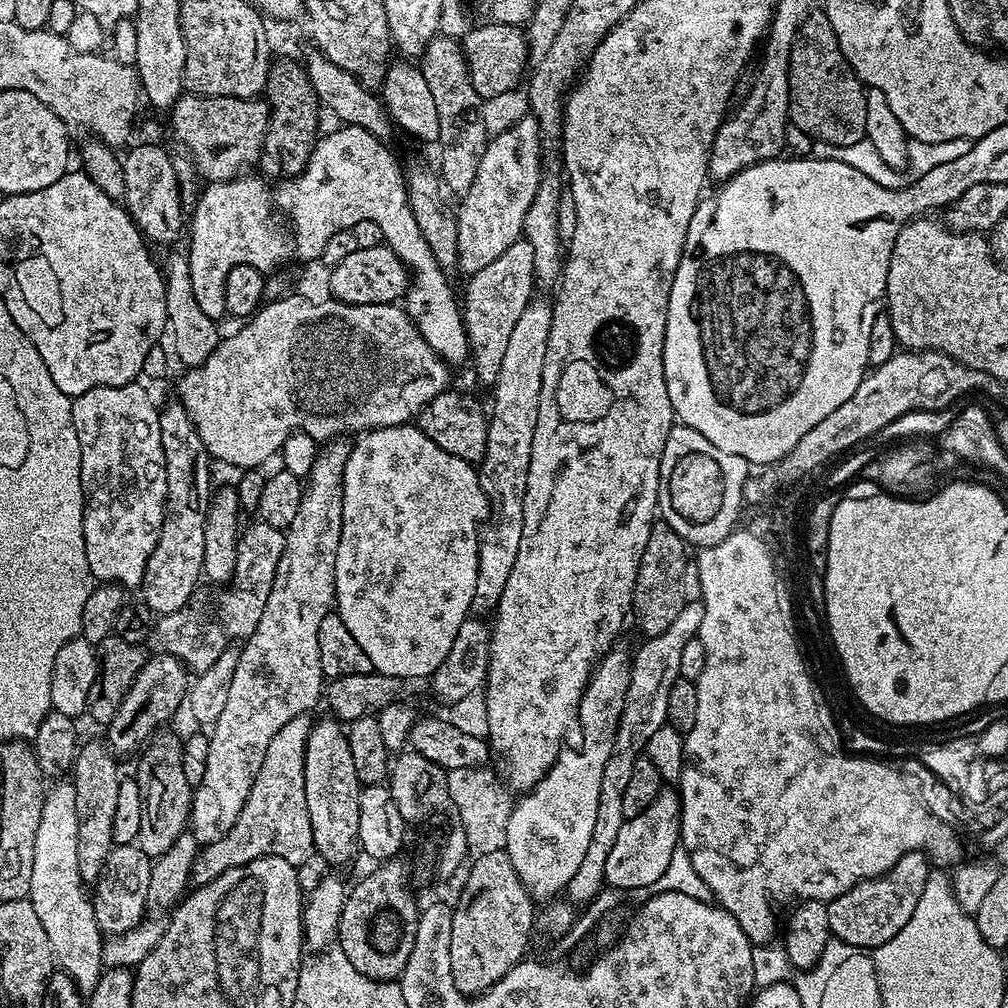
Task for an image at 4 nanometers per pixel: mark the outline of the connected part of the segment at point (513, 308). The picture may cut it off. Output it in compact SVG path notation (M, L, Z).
M523 238L506 246L506 250L502 250L502 254L490 262L490 266L482 266L482 270L467 277L468 286L462 292L462 311L464 329L468 335L470 365L476 371L477 378L487 386L495 385L498 370L502 370L502 358L510 342L510 333L518 318L522 318L522 310L526 310L534 298L532 284L535 283L535 277L534 246Z

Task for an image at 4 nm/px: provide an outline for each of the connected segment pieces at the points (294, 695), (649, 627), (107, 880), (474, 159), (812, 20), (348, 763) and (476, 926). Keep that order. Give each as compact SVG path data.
M337 438L327 441L317 451L316 461L304 484L298 515L284 532L284 549L282 558L278 558L270 598L266 598L262 619L258 621L258 626L254 626L254 634L250 634L239 649L238 666L234 670L234 679L230 681L230 694L226 697L226 710L218 714L210 728L206 774L192 793L190 831L197 845L218 842L218 838L225 836L234 822L238 822L238 814L242 814L242 806L246 806L246 798L250 798L250 786L254 786L262 758L266 758L266 746L270 746L274 734L278 734L290 718L304 716L319 700L321 703L326 677L322 670L322 658L318 654L318 629L322 626L322 618L330 615L336 603L334 562L338 558L338 542L342 538L344 471L351 449L352 444L347 439Z
M658 518L653 521L650 535L646 540L646 547L642 550L642 558L639 559L638 574L635 578L635 594L633 596L632 614L634 620L636 616L643 637L657 637L658 634L662 634L662 632L678 618L678 614L680 614L684 608L686 602L682 598L683 571L690 560L689 556L686 556L686 551L688 551L688 546L669 523L663 518Z
M136 844L113 845L95 882L91 899L95 921L98 922L103 935L124 935L143 920L144 910L150 902L148 896L153 863L153 859Z
M437 34L433 37L423 56L419 57L418 67L422 78L426 78L426 86L434 98L434 106L438 109L438 175L449 193L452 191L463 194L470 190L470 186L474 186L474 178L478 174L478 166L482 162L482 154L486 150L490 135L483 121L480 95L478 90L474 90L474 82L470 82L470 70L461 41L451 40L444 35Z
M812 10L801 21L790 46L788 62L788 118L813 141L821 140L839 148L865 139L865 85L844 60L830 26L830 18L823 10Z
M327 719L313 723L308 729L304 785L315 855L321 856L330 866L336 866L350 863L360 852L358 802L362 785L358 774L354 774L354 758L350 754L347 731L341 721Z
M500 851L482 854L471 861L472 869L464 880L460 901L455 901L448 926L448 965L456 989L464 996L479 996L493 986L511 970L515 964L525 959L528 939L534 931L534 901L522 886L508 853Z

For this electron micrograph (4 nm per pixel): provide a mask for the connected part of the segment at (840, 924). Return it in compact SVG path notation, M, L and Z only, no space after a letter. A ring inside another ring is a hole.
M907 852L880 876L858 882L846 894L827 901L830 914L830 933L835 939L846 942L854 948L871 950L890 942L910 922L910 914L922 898L930 861L922 852Z

